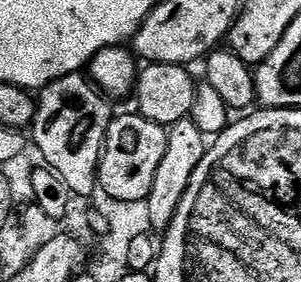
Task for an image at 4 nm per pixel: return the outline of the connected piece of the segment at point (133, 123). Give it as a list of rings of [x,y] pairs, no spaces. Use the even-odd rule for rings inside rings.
[[[138,112],[123,113],[112,116],[111,126],[107,132],[107,142],[103,145],[103,158],[99,161],[98,188],[106,196],[117,200],[146,201],[149,191],[153,191],[153,179],[157,179],[157,169],[165,159],[167,151],[167,129],[162,125],[145,119]]]

